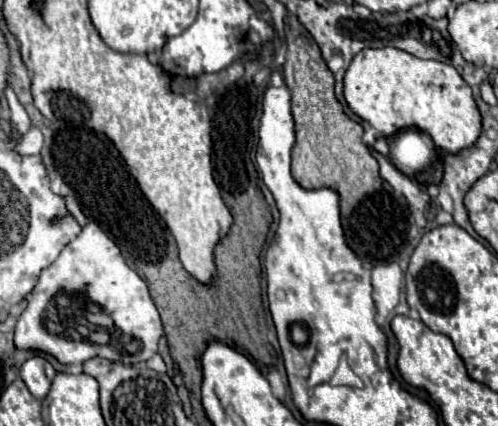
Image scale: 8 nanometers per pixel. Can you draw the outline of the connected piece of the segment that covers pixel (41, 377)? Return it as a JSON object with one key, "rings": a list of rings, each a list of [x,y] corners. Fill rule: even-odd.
{"rings":[[[34,355],[34,357],[26,359],[19,371],[20,379],[26,383],[26,387],[30,389],[30,393],[36,399],[46,397],[46,393],[50,389],[50,381],[52,381],[54,375],[56,375],[54,367],[48,363],[48,359],[44,359],[40,355]]]}

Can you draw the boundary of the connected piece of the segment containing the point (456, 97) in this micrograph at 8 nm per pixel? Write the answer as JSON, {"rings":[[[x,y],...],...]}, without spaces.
{"rings":[[[396,47],[362,49],[344,75],[344,97],[350,109],[382,135],[416,127],[428,133],[438,149],[450,155],[474,147],[482,133],[482,117],[470,85],[452,65],[418,59]]]}

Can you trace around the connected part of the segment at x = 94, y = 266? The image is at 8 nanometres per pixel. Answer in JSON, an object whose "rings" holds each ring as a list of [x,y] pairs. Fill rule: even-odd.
{"rings":[[[90,221],[82,227],[80,235],[62,249],[58,259],[40,273],[40,279],[28,297],[28,307],[18,317],[14,343],[18,349],[46,351],[64,365],[84,363],[90,357],[104,357],[124,365],[134,365],[148,361],[156,353],[162,335],[162,321],[148,295],[146,283],[126,265],[116,243],[94,221]],[[80,295],[84,295],[90,303],[98,301],[96,307],[84,307],[80,303]]]}

